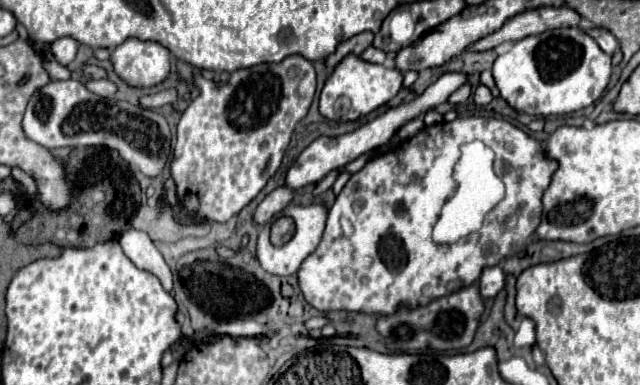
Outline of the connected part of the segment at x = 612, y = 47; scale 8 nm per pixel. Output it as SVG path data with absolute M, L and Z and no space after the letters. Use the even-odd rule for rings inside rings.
M590 29L588 35L590 35L590 37L600 45L600 49L602 49L604 53L608 53L608 55L612 55L612 53L616 51L616 47L618 47L616 37L614 37L608 29Z

